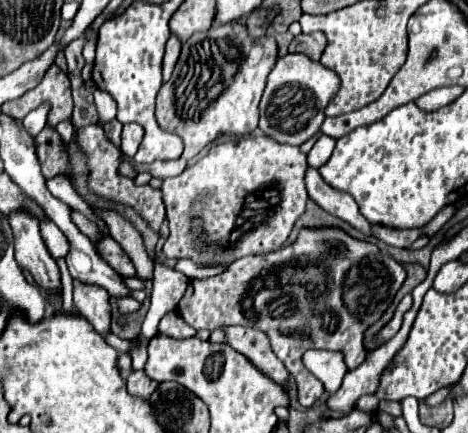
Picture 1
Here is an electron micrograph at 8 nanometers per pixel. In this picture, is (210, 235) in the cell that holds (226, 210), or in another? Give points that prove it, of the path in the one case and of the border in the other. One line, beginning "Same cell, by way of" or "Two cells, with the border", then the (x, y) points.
Same cell, by way of (231, 216), (216, 236)

